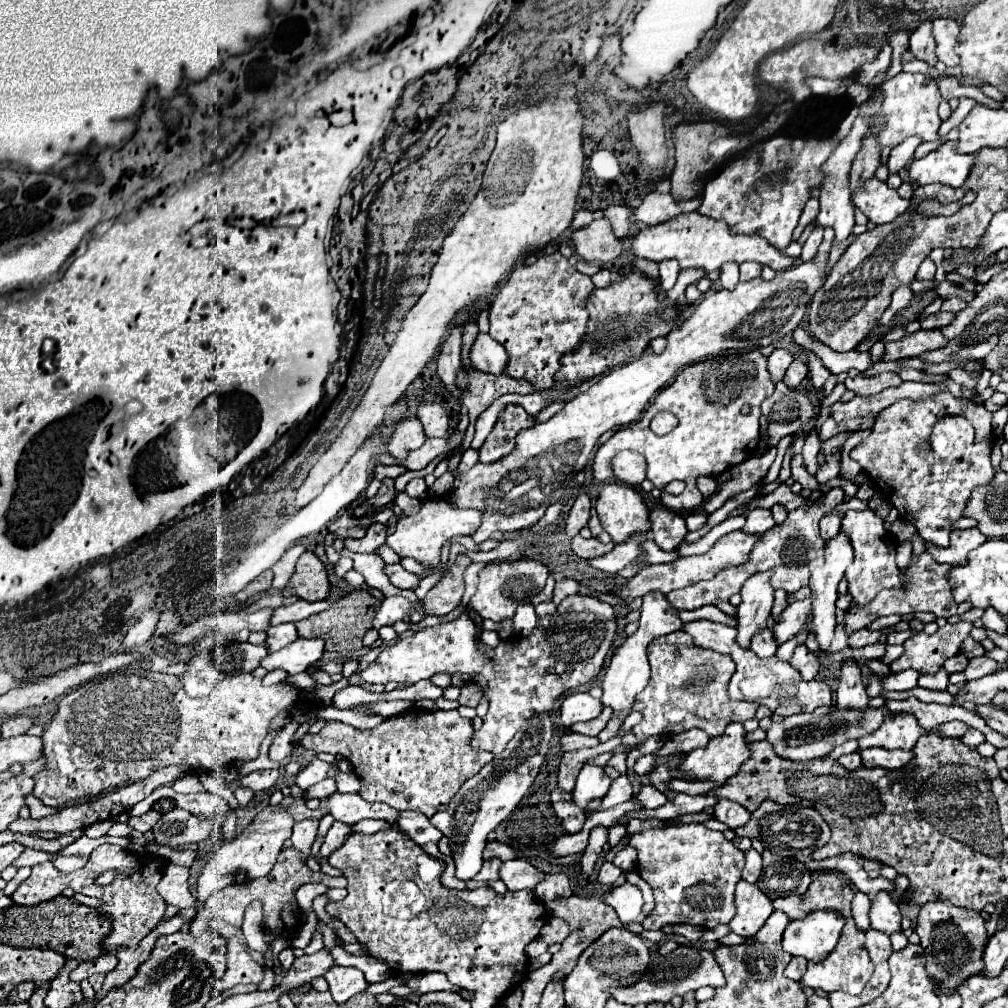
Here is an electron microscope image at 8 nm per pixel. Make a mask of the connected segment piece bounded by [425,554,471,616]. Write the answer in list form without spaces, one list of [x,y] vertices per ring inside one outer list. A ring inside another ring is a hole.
[[[459,554],[455,564],[451,566],[449,574],[445,574],[425,596],[425,608],[427,614],[445,616],[451,610],[455,610],[461,602],[461,596],[465,592],[463,572],[471,564],[471,560],[465,554]]]

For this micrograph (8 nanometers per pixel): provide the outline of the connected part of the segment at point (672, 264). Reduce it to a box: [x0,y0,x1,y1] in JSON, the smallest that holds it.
[659,260,679,292]

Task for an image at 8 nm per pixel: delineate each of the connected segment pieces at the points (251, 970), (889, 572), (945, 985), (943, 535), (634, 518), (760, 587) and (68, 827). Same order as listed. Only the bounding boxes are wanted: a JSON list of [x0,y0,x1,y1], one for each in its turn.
[[213,938,263,996],[841,510,901,606],[915,900,989,994],[851,394,995,546],[595,482,651,544],[737,572,773,648],[9,766,187,836]]

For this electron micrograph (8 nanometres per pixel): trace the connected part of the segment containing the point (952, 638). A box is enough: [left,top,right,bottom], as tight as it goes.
[891,620,973,674]

